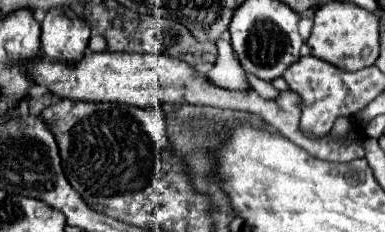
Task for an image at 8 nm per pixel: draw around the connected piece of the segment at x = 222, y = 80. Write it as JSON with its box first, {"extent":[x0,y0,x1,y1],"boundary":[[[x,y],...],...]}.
{"extent":[206,36,250,90],"boundary":[[[222,36],[220,40],[216,40],[218,46],[218,62],[216,66],[206,74],[206,78],[222,88],[230,88],[230,90],[246,90],[250,88],[246,78],[244,78],[244,70],[240,66],[240,62],[236,60],[230,40],[228,36]]]}

